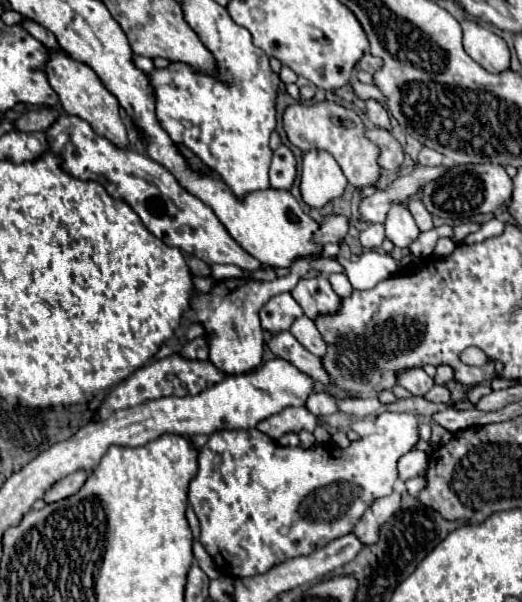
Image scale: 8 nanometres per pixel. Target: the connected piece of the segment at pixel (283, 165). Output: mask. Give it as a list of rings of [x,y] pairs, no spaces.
[[[281,145],[273,153],[273,161],[269,167],[269,181],[273,189],[291,189],[297,177],[297,161],[293,151],[287,145]]]

